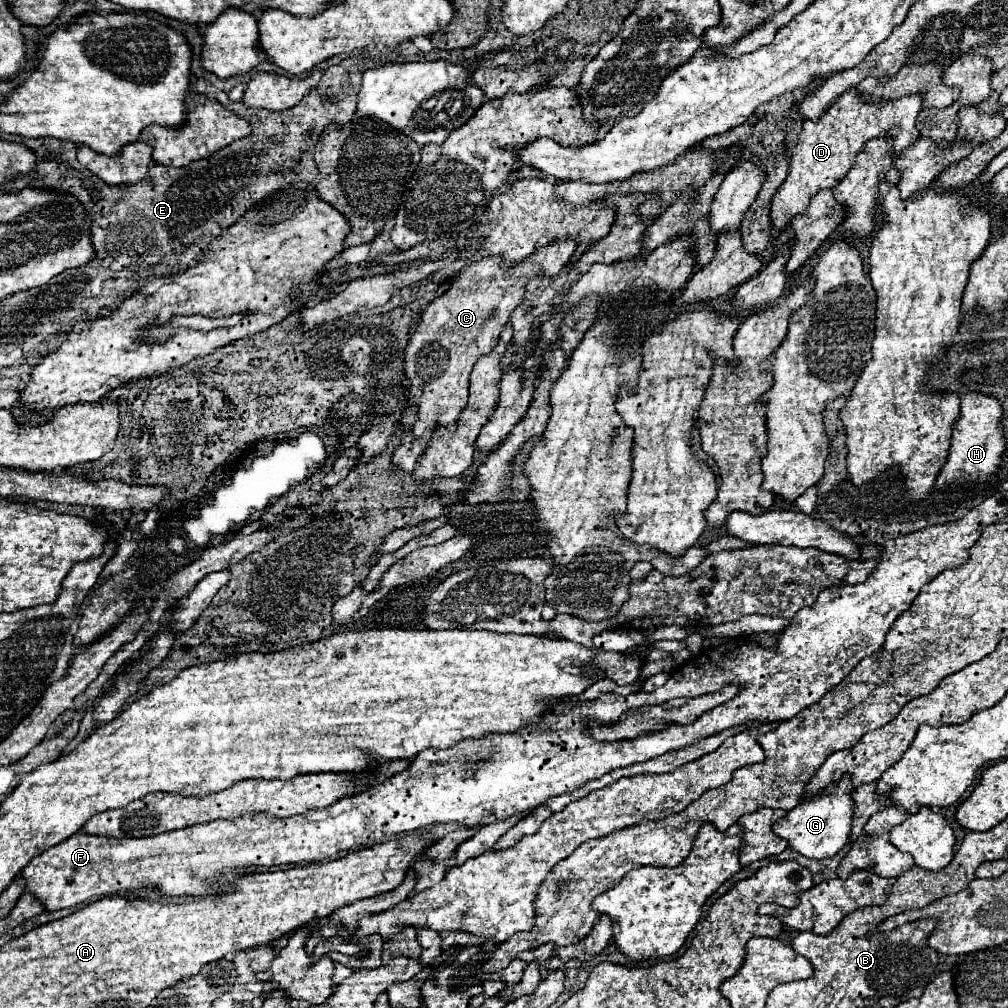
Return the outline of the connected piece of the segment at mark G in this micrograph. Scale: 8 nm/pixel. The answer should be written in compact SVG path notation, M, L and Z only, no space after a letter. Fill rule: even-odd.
M840 780L838 786L832 786L828 790L824 790L818 798L806 800L802 804L798 804L798 808L792 808L784 818L780 818L774 826L772 832L786 840L788 846L806 856L806 858L814 858L814 860L824 860L834 856L836 852L840 852L850 836L850 816L852 816L852 782L850 780Z

